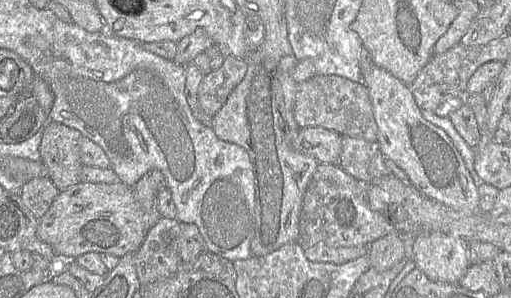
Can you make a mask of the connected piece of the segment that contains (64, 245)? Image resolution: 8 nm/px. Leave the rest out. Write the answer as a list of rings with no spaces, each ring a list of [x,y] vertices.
[[[80,182],[59,191],[49,209],[38,220],[36,233],[40,240],[49,244],[64,260],[75,260],[88,252],[109,253],[121,258],[129,252],[136,252],[148,231],[133,187],[122,182]]]

